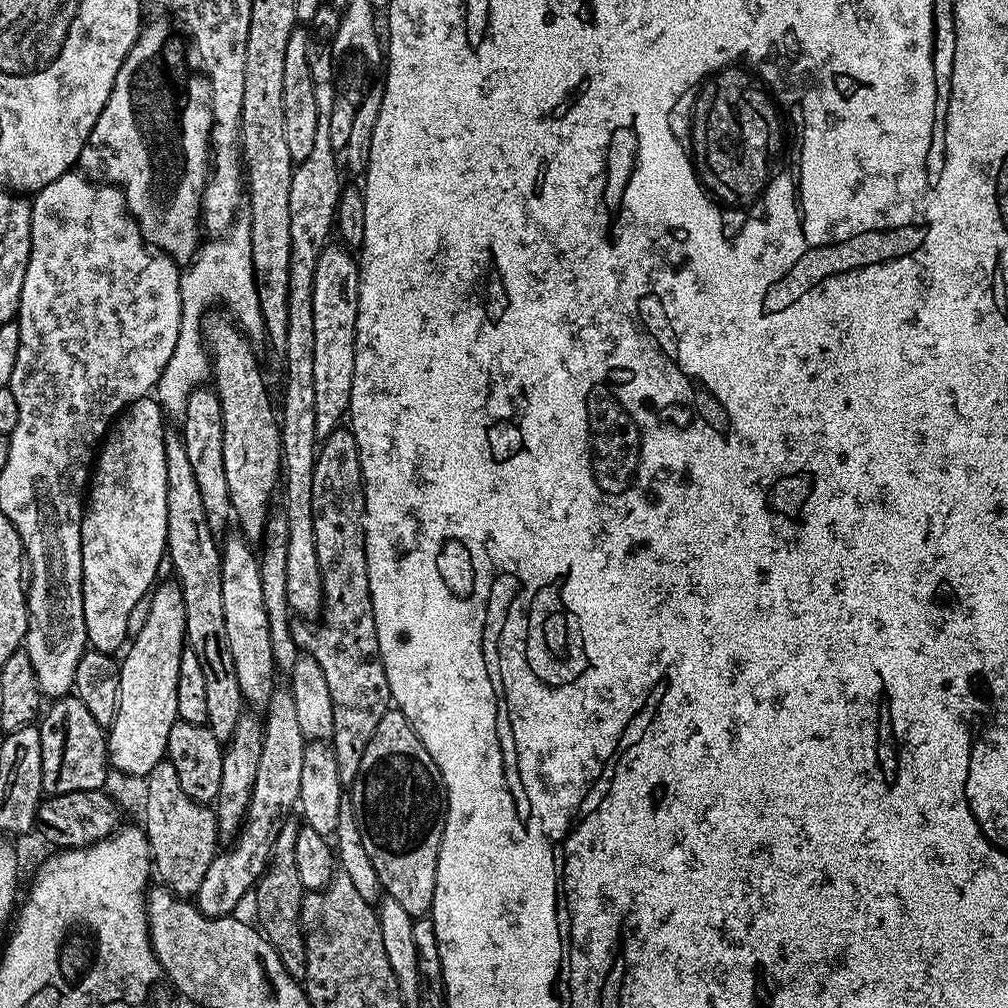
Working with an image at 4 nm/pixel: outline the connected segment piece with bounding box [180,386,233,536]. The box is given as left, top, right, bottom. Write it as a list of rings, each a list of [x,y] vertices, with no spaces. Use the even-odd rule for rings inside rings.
[[[201,386],[188,395],[182,423],[184,423],[184,428],[180,432],[190,457],[195,481],[198,482],[198,490],[201,491],[207,525],[210,526],[212,533],[217,536],[223,535],[228,520],[231,521],[233,508],[229,500],[226,472],[224,471],[222,410],[215,389]]]

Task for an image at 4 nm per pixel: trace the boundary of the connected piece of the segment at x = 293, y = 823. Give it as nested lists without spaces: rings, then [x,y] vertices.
[[[285,817],[280,823],[269,863],[266,871],[255,884],[254,895],[256,894],[256,908],[260,918],[258,924],[261,931],[279,954],[289,974],[300,982],[307,974],[307,938],[300,919],[301,902],[306,889],[300,880],[300,872],[296,866],[296,841],[302,826],[297,817],[296,819],[292,817]]]

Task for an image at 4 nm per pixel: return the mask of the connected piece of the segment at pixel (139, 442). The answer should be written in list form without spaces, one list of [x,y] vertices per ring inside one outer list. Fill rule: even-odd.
[[[147,396],[142,399],[136,399],[134,403],[129,404],[123,412],[116,418],[112,431],[105,437],[101,448],[99,449],[92,483],[88,494],[88,501],[85,507],[83,521],[80,524],[80,541],[82,542],[82,564],[83,564],[83,613],[86,614],[86,628],[89,647],[96,648],[104,656],[112,656],[116,654],[116,650],[123,649],[129,637],[129,620],[130,613],[134,610],[134,606],[140,600],[147,597],[151,588],[157,581],[156,574],[161,562],[167,551],[168,539],[168,478],[166,476],[166,458],[165,458],[165,439],[166,431],[162,426],[166,421],[164,411],[160,407],[159,401],[155,397]]]

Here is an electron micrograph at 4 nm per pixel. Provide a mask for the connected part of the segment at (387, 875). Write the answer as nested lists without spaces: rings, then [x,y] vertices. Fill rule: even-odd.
[[[398,710],[382,714],[374,730],[374,738],[362,754],[358,774],[350,785],[350,797],[354,818],[361,831],[362,843],[374,864],[380,879],[380,887],[390,898],[414,918],[424,918],[432,911],[434,886],[438,870],[438,854],[444,837],[444,819],[448,813],[448,797],[444,791],[444,779],[426,746],[418,738],[412,724]]]

